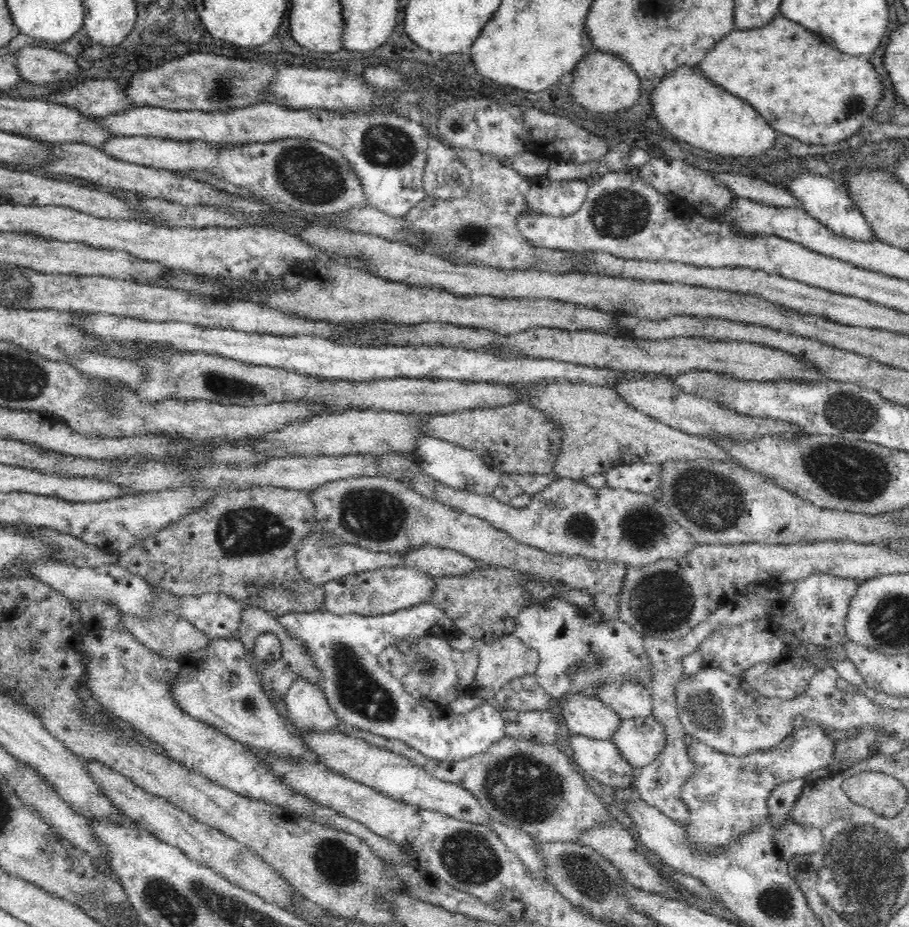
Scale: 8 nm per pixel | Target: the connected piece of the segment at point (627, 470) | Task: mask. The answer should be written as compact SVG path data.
M630 464L612 467L605 473L611 490L630 490L644 495L656 494L659 487L659 464Z

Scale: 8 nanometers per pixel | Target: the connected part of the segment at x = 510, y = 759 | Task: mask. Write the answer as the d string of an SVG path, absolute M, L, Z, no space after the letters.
M339 721L334 729L401 754L425 768L436 778L458 783L481 802L491 819L521 828L533 835L538 842L575 841L580 831L586 830L588 826L594 826L596 822L602 822L603 819L611 818L598 795L586 786L582 772L578 774L576 771L576 763L570 761L556 745L539 745L506 735L484 752L458 762L450 762L428 758L403 740L386 738L342 721Z

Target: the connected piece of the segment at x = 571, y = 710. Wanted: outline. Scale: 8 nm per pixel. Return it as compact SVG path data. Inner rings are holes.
M583 693L564 696L560 700L560 707L561 720L573 734L611 740L622 720L597 697L584 696Z

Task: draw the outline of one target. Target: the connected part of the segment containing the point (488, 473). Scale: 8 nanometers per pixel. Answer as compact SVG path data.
M424 438L418 448L418 462L426 476L450 488L469 491L478 496L494 496L500 484L501 472L486 464L472 450L436 438Z

